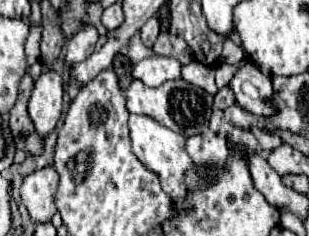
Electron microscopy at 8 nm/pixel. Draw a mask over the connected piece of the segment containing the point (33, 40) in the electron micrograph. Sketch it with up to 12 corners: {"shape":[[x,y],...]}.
{"shape":[[41,25],[31,27],[24,49],[27,63],[40,59]]}

